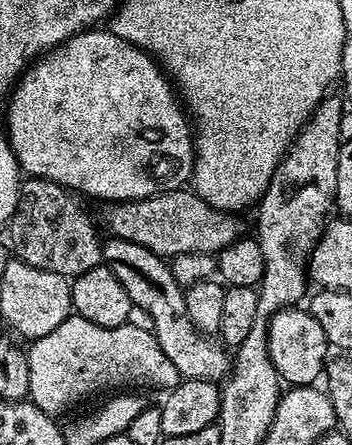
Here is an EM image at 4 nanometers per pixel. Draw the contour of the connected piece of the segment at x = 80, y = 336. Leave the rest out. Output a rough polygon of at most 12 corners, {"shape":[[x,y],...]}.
{"shape":[[71,314],[27,351],[46,415],[181,381],[154,330]]}

